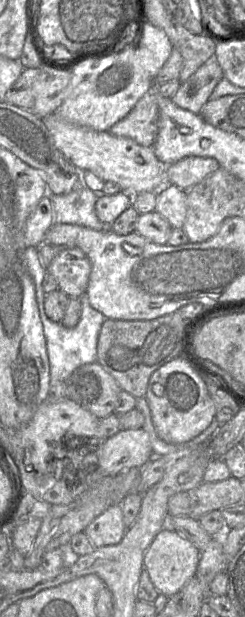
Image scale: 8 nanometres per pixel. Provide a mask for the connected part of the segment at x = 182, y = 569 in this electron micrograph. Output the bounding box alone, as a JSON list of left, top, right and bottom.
[143,526,201,597]

